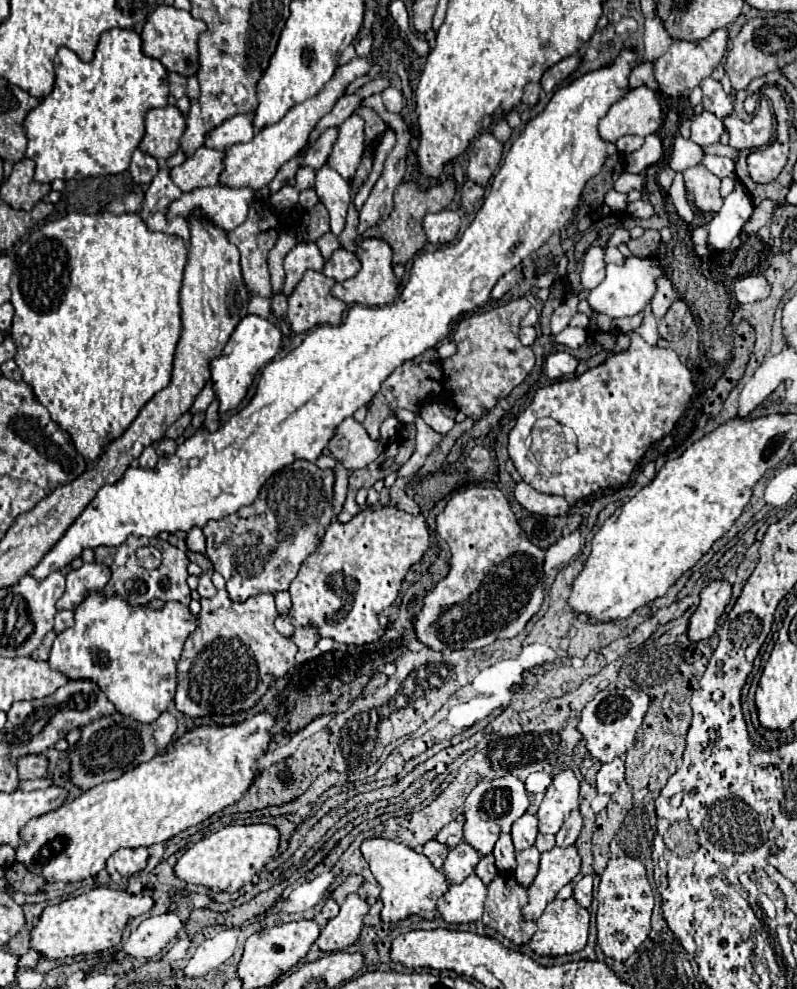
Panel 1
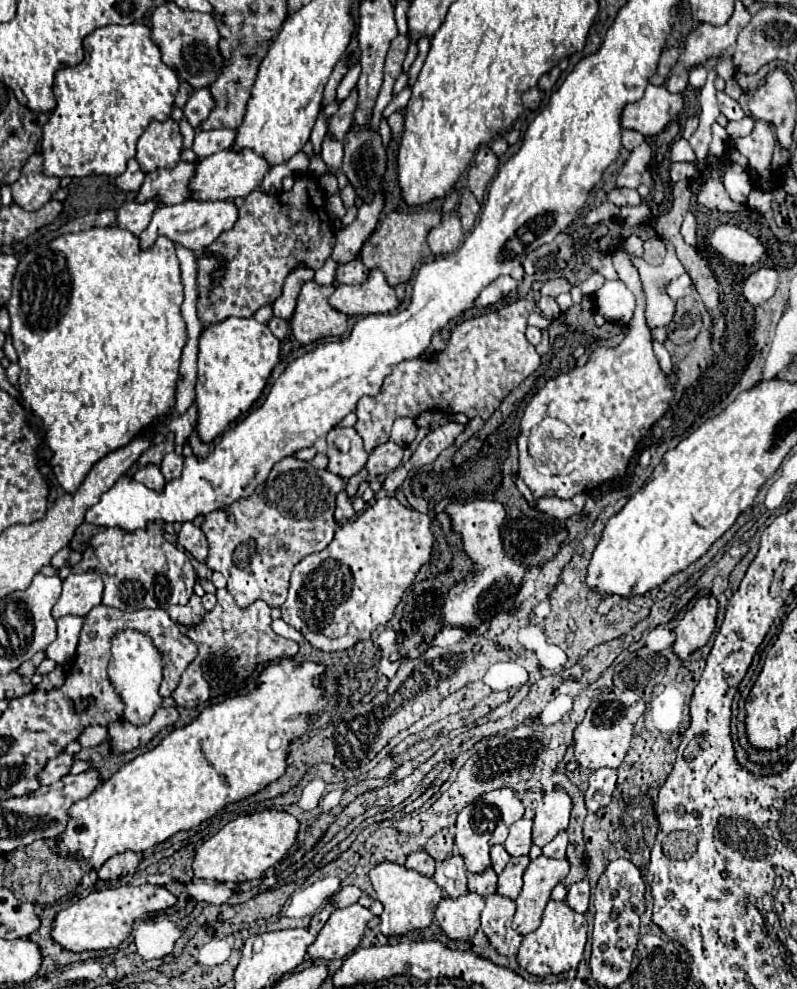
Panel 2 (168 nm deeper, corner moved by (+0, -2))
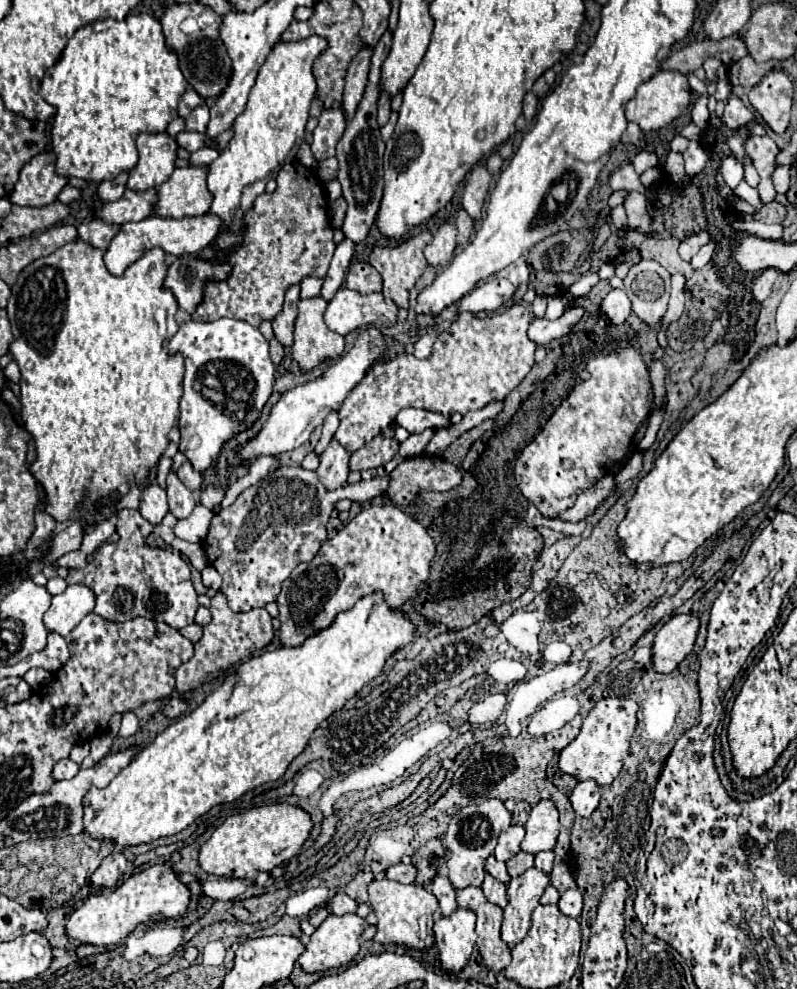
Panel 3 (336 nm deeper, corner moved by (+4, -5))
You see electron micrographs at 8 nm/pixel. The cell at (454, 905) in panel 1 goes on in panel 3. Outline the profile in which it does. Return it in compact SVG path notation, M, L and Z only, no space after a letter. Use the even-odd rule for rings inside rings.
M458 907L452 915L438 917L434 921L438 957L444 969L460 971L468 963L468 957L476 943L474 923L474 911L462 907Z

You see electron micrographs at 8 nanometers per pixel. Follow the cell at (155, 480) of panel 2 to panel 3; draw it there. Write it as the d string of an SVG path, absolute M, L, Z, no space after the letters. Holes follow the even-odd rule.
M150 483L150 485L142 487L140 513L144 519L148 519L154 525L158 525L162 521L162 517L168 513L166 491L158 483Z

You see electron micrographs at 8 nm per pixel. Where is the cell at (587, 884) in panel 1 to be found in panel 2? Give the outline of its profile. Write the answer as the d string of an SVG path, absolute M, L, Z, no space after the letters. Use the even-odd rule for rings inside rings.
M580 880L580 882L576 882L576 884L572 884L568 888L566 904L572 910L584 914L588 910L588 900L590 900L590 884L588 884L588 880Z

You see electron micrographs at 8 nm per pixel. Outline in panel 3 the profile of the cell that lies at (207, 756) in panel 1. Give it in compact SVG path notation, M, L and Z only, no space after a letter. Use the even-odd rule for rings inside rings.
M368 595L368 597L362 597L350 611L338 615L338 619L334 621L334 627L328 627L324 631L320 631L318 635L306 639L306 643L302 647L282 647L278 651L266 651L258 657L252 657L250 661L244 661L238 669L236 669L236 675L230 675L222 687L218 687L214 693L210 693L202 705L198 705L190 715L186 715L184 719L178 719L176 723L172 723L164 733L160 733L148 747L144 747L136 757L134 761L124 767L108 787L104 789L90 789L86 793L86 799L84 799L84 831L92 837L92 839L98 839L98 841L112 841L114 845L118 847L130 847L130 845L142 845L142 843L152 843L160 837L168 837L168 835L176 835L180 831L184 831L188 825L192 825L198 817L202 817L204 813L208 813L214 805L220 805L220 803L232 803L236 801L238 797L246 795L248 791L264 785L264 783L270 783L270 781L276 781L280 779L288 765L304 751L310 735L314 733L314 729L324 721L328 719L334 711L342 709L344 703L348 699L352 699L364 685L368 685L374 677L378 677L378 673L382 671L384 667L384 661L400 647L404 647L406 643L412 641L412 631L414 631L414 625L400 613L400 611L390 611L386 607L386 603L382 601L382 595Z

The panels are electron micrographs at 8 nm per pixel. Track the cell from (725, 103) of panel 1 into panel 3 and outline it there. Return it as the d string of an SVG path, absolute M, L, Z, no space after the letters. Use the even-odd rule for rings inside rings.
M730 95L726 101L726 109L724 109L724 123L732 129L738 129L738 127L744 127L748 125L752 119L754 119L754 113L734 95Z

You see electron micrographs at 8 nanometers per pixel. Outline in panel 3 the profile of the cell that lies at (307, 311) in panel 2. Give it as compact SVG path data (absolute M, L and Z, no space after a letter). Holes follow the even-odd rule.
M324 297L298 301L292 355L302 371L312 371L324 359L344 353L344 337L328 329L324 323L326 305L328 301Z

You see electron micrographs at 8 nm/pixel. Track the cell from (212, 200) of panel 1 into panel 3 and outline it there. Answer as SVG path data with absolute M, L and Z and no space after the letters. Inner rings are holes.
M206 213L202 217L182 217L182 219L172 219L172 217L146 217L138 223L124 223L122 231L114 237L114 243L106 249L106 267L112 275L122 275L128 265L138 261L144 251L152 247L162 247L168 255L196 255L200 249L210 245L218 231L222 227L222 219L214 213Z

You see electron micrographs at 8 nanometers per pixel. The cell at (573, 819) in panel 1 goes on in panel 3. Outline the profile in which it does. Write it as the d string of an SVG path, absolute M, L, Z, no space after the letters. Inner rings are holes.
M540 851L540 853L536 855L534 867L550 873L550 871L552 871L552 865L554 865L554 851Z

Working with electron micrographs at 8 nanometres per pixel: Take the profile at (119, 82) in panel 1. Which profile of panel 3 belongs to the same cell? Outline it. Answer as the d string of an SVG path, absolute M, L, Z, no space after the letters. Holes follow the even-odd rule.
M128 15L124 21L104 19L78 29L68 41L60 61L46 71L40 87L42 97L56 107L50 129L50 143L56 155L56 175L100 183L114 179L120 171L130 171L138 161L136 137L140 129L158 127L158 133L166 131L168 123L178 117L178 99L186 89L188 83L178 67L178 57L168 51L162 27L150 15Z

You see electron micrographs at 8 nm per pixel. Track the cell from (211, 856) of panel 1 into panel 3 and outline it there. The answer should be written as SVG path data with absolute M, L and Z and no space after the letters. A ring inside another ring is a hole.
M278 803L266 807L254 807L246 813L228 817L212 837L200 847L198 863L200 869L216 877L256 879L262 871L272 871L282 861L300 853L302 843L308 839L312 829L310 815L294 805Z

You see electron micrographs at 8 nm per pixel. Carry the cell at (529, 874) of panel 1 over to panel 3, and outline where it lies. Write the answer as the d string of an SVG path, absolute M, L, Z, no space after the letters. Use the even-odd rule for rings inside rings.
M486 875L484 885L482 885L482 891L484 891L484 895L486 895L486 899L488 899L490 903L494 903L494 905L498 905L498 907L502 907L502 909L506 907L506 903L508 903L506 883L498 881L498 879L492 877L492 875Z

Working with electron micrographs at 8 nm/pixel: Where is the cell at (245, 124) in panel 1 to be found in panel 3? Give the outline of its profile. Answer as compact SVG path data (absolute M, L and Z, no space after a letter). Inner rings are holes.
M182 131L176 135L176 143L178 147L184 147L188 153L194 153L202 147L214 147L218 149L218 143L214 139L210 139L206 133L194 133L194 131Z

